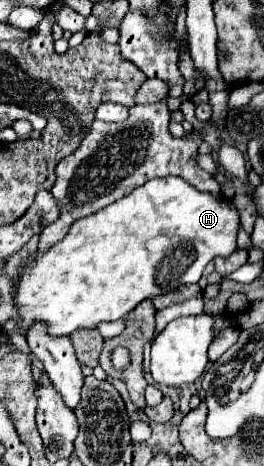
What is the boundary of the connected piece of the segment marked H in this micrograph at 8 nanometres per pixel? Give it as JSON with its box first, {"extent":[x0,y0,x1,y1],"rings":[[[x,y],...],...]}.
{"extent":[16,177,240,335],"rings":[[[180,177],[150,179],[130,195],[110,203],[104,211],[92,213],[72,223],[66,237],[52,245],[44,255],[32,255],[20,273],[16,303],[22,317],[20,331],[26,335],[34,321],[44,321],[50,335],[70,335],[76,329],[92,329],[100,321],[118,321],[140,301],[154,299],[180,285],[198,283],[204,267],[218,255],[236,251],[240,211],[224,197],[202,193]]]}

